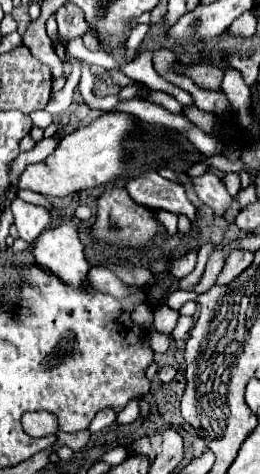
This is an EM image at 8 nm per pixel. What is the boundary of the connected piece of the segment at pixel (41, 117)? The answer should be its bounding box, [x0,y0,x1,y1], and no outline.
[30,111,54,129]

